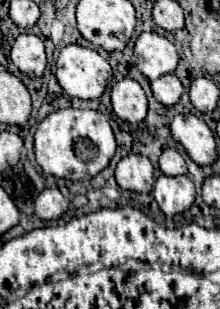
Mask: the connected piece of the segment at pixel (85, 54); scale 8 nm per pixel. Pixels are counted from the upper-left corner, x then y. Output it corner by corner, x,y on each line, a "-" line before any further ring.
70,44
60,50
56,78
68,96
98,100
112,80
112,68
96,50

